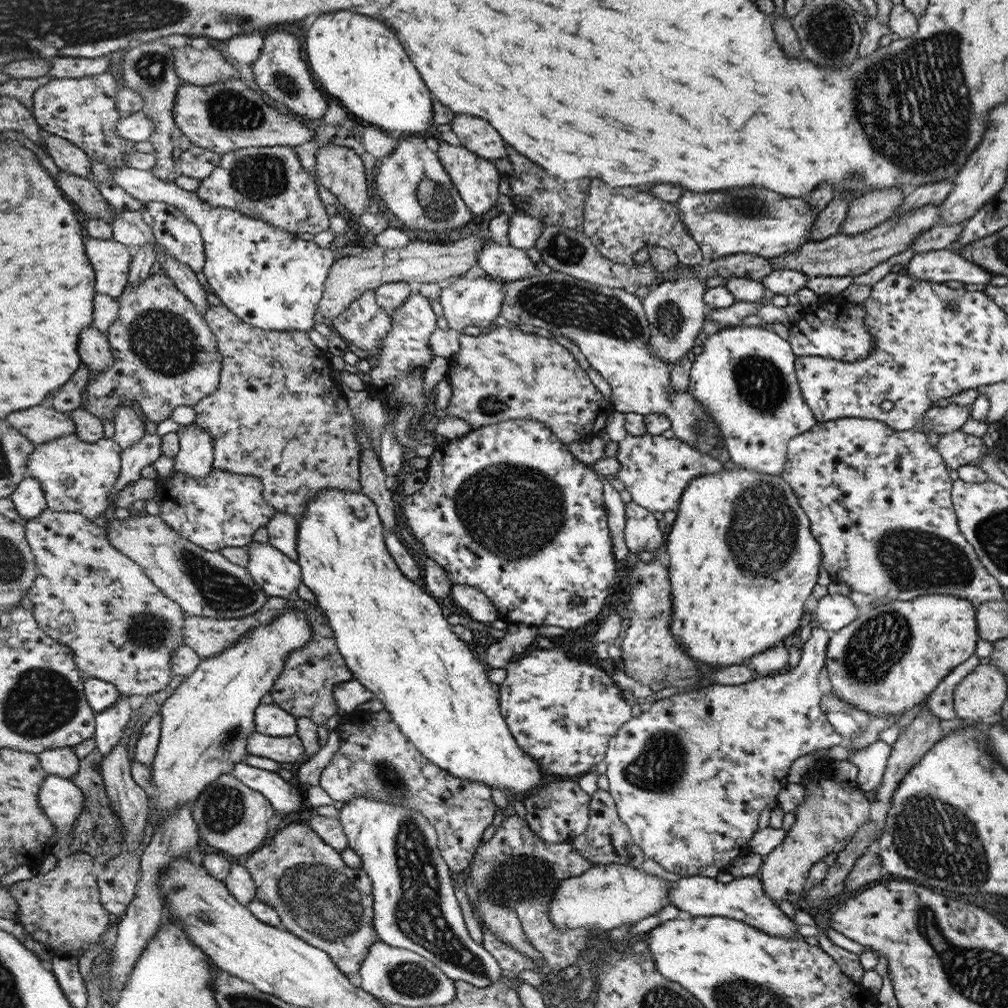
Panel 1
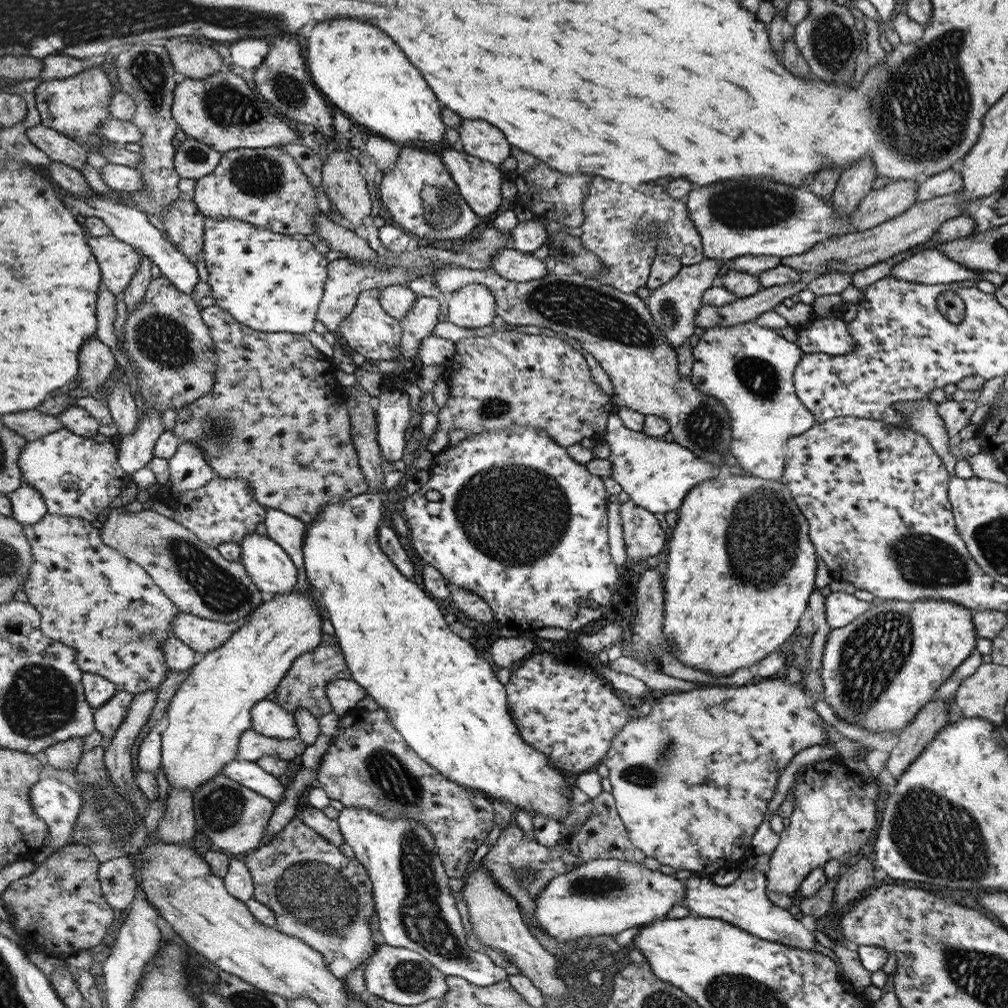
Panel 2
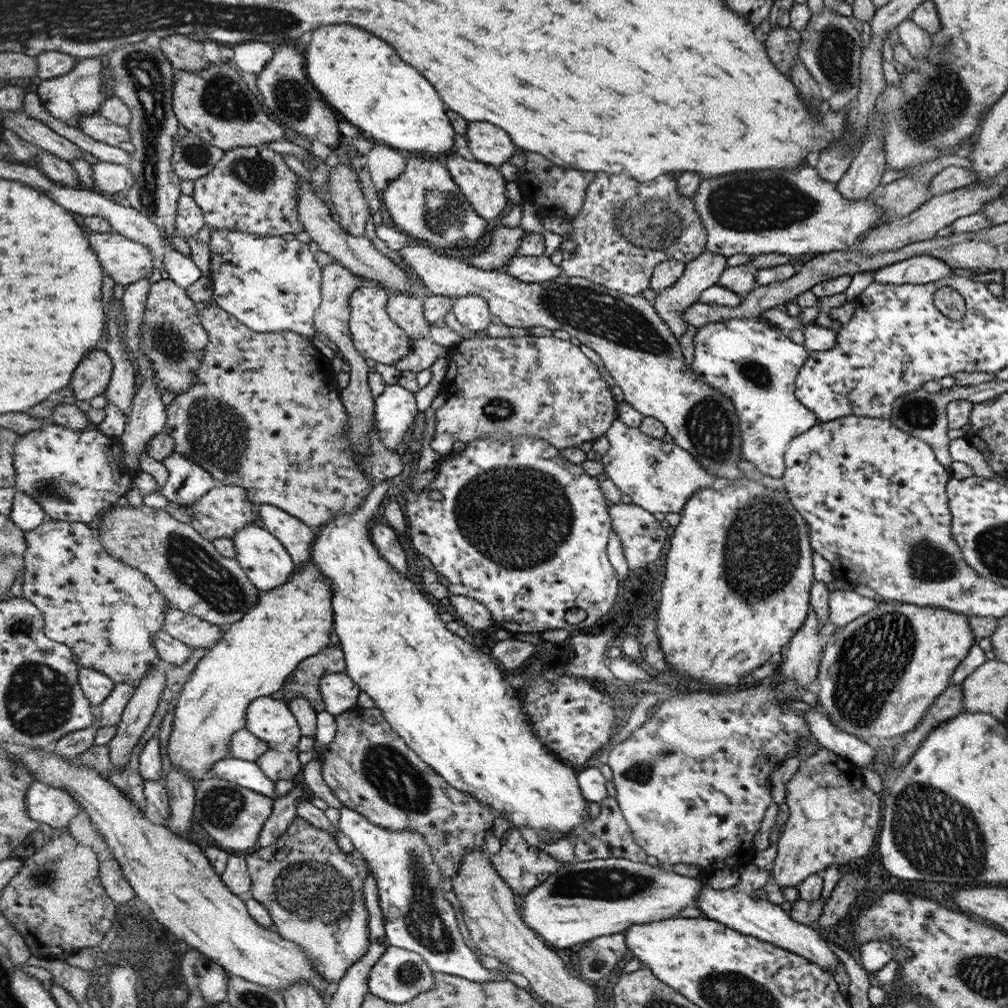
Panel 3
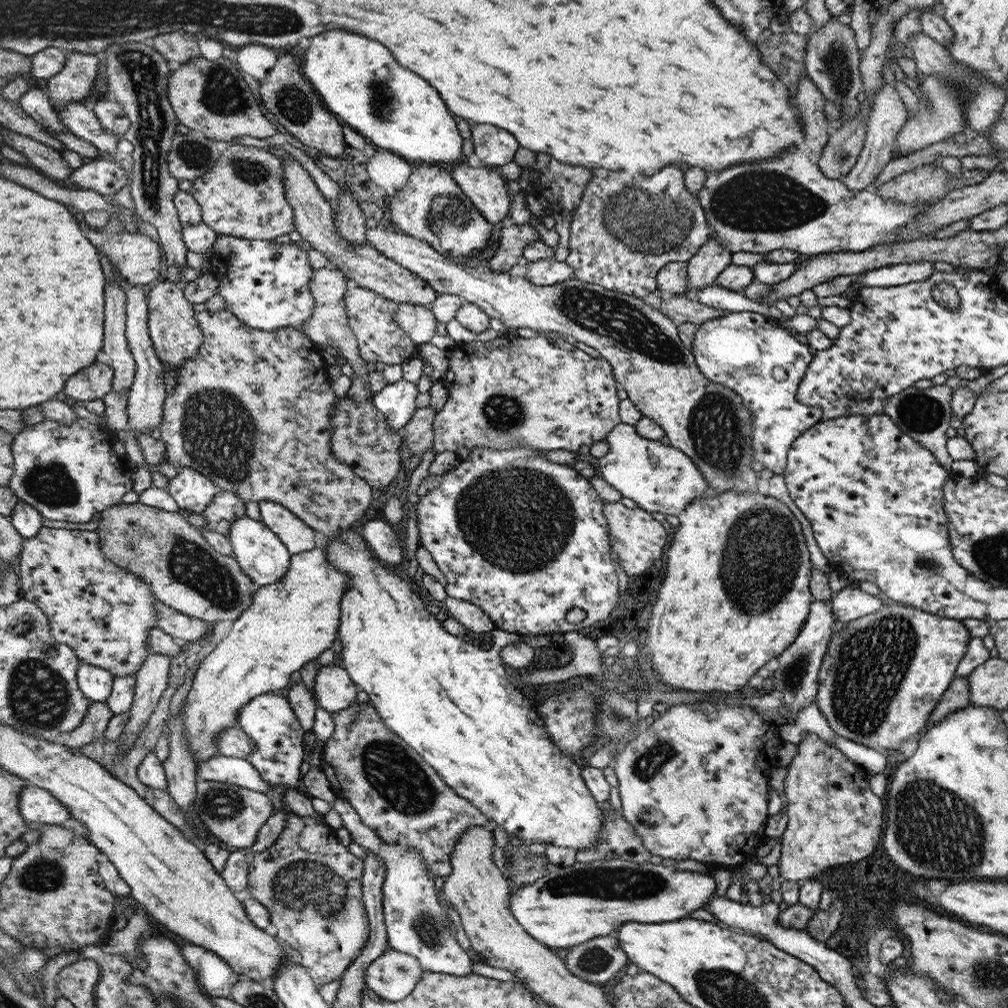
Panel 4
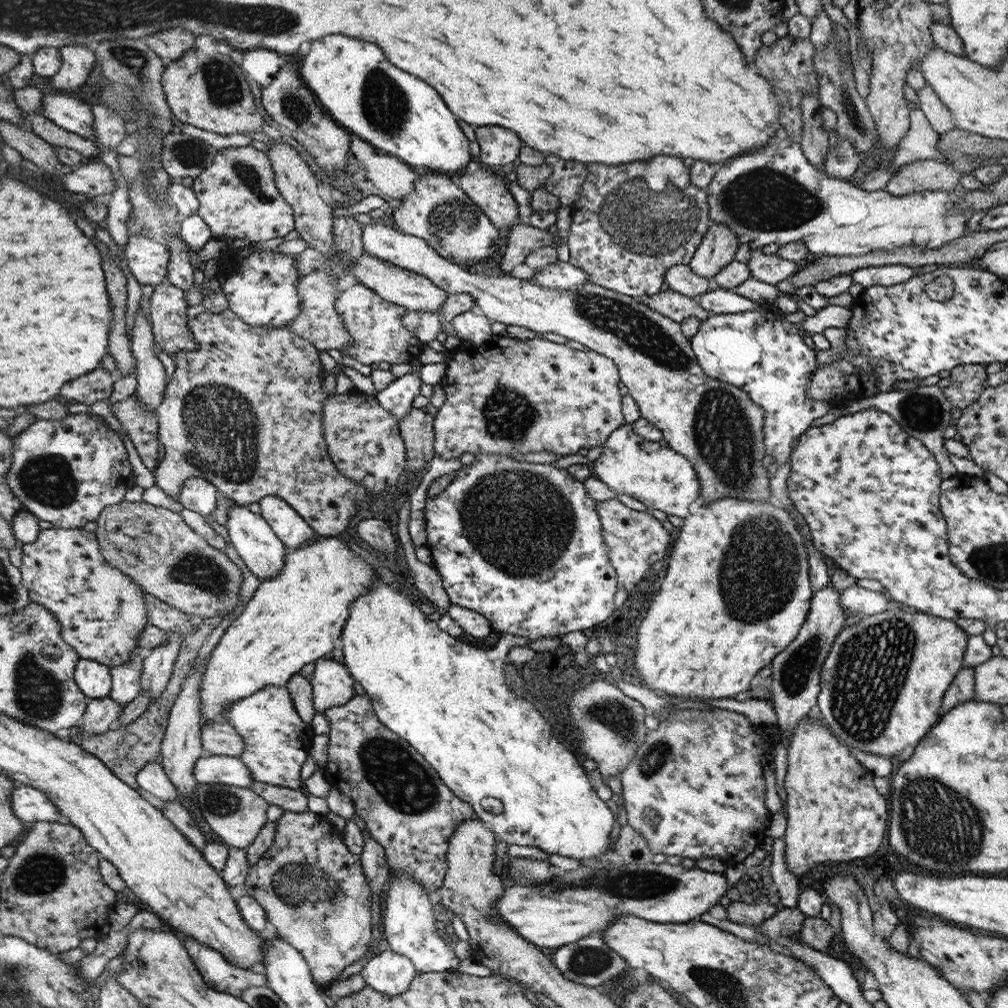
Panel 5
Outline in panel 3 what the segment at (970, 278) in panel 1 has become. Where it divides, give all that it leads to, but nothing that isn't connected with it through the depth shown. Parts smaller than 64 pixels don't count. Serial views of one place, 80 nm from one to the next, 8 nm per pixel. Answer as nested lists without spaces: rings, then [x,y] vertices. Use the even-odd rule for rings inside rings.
[[[914,256],[891,264],[873,274],[882,284],[928,284],[952,274],[952,266],[933,256]]]

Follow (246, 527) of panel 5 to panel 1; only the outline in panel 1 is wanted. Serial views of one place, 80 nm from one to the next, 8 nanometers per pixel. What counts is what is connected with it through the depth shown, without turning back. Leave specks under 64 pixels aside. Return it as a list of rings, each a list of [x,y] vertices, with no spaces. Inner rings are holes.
[[[254,541],[248,546],[247,568],[253,579],[270,597],[291,598],[295,596],[301,579],[301,565],[290,560],[272,543]]]

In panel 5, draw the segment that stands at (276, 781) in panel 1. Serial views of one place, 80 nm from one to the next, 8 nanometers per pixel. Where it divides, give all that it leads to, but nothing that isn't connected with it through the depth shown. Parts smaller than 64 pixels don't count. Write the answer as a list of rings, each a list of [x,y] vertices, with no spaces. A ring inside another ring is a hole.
[[[204,754],[195,764],[194,775],[200,784],[228,784],[252,788],[252,771],[239,757]]]

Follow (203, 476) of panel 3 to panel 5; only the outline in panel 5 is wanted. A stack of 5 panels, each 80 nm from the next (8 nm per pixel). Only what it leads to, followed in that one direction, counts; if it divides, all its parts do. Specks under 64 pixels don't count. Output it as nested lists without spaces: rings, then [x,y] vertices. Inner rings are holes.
[[[191,476],[181,489],[178,503],[181,508],[192,510],[205,517],[217,510],[219,496],[219,491],[211,482]]]

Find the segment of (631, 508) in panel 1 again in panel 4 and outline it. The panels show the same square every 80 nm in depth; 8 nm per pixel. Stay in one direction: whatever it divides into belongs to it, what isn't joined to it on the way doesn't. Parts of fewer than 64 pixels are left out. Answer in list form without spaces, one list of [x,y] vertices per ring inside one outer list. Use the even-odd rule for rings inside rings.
[[[620,502],[605,503],[604,514],[609,525],[610,542],[614,544],[614,554],[619,558],[621,567],[630,577],[646,572],[654,560],[660,559],[664,546],[668,544],[668,532],[660,521],[652,518],[647,510],[626,508]]]

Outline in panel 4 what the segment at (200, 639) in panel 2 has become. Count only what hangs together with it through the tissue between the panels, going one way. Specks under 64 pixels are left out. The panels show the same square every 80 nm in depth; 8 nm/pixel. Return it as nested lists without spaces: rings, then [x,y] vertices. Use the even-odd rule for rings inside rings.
[[[160,601],[157,602],[156,609],[156,627],[181,643],[198,642],[199,639],[206,636],[209,628],[213,627],[213,624],[209,622],[186,616],[186,613],[182,613]]]

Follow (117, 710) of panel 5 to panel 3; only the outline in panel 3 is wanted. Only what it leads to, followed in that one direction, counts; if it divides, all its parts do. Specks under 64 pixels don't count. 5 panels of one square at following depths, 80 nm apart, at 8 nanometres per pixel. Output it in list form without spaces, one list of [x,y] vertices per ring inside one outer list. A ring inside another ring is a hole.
[[[94,706],[95,719],[90,726],[82,731],[74,731],[64,735],[52,746],[52,751],[67,761],[76,761],[76,756],[88,750],[93,745],[96,730],[101,726],[101,714],[99,706]]]

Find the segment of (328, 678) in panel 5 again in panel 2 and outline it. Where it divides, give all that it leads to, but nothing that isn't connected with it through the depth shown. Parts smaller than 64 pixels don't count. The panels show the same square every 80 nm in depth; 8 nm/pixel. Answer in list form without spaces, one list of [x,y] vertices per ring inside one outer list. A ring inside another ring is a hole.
[[[352,678],[334,679],[328,684],[330,704],[333,711],[340,716],[351,712],[366,695],[367,690]]]

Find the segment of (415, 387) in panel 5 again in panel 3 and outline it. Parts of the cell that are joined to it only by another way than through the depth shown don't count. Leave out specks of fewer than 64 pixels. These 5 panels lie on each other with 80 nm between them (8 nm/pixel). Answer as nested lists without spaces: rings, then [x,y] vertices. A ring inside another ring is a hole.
[[[398,383],[387,386],[375,399],[375,418],[382,442],[397,452],[402,438],[417,418],[415,394]]]

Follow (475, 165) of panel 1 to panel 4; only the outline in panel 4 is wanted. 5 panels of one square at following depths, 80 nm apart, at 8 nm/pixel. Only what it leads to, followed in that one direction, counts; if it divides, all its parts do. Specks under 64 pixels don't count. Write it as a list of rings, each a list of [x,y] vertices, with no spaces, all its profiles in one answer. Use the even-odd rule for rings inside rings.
[[[468,163],[454,164],[448,170],[487,221],[508,223],[510,198],[502,176],[486,167],[470,167]]]

